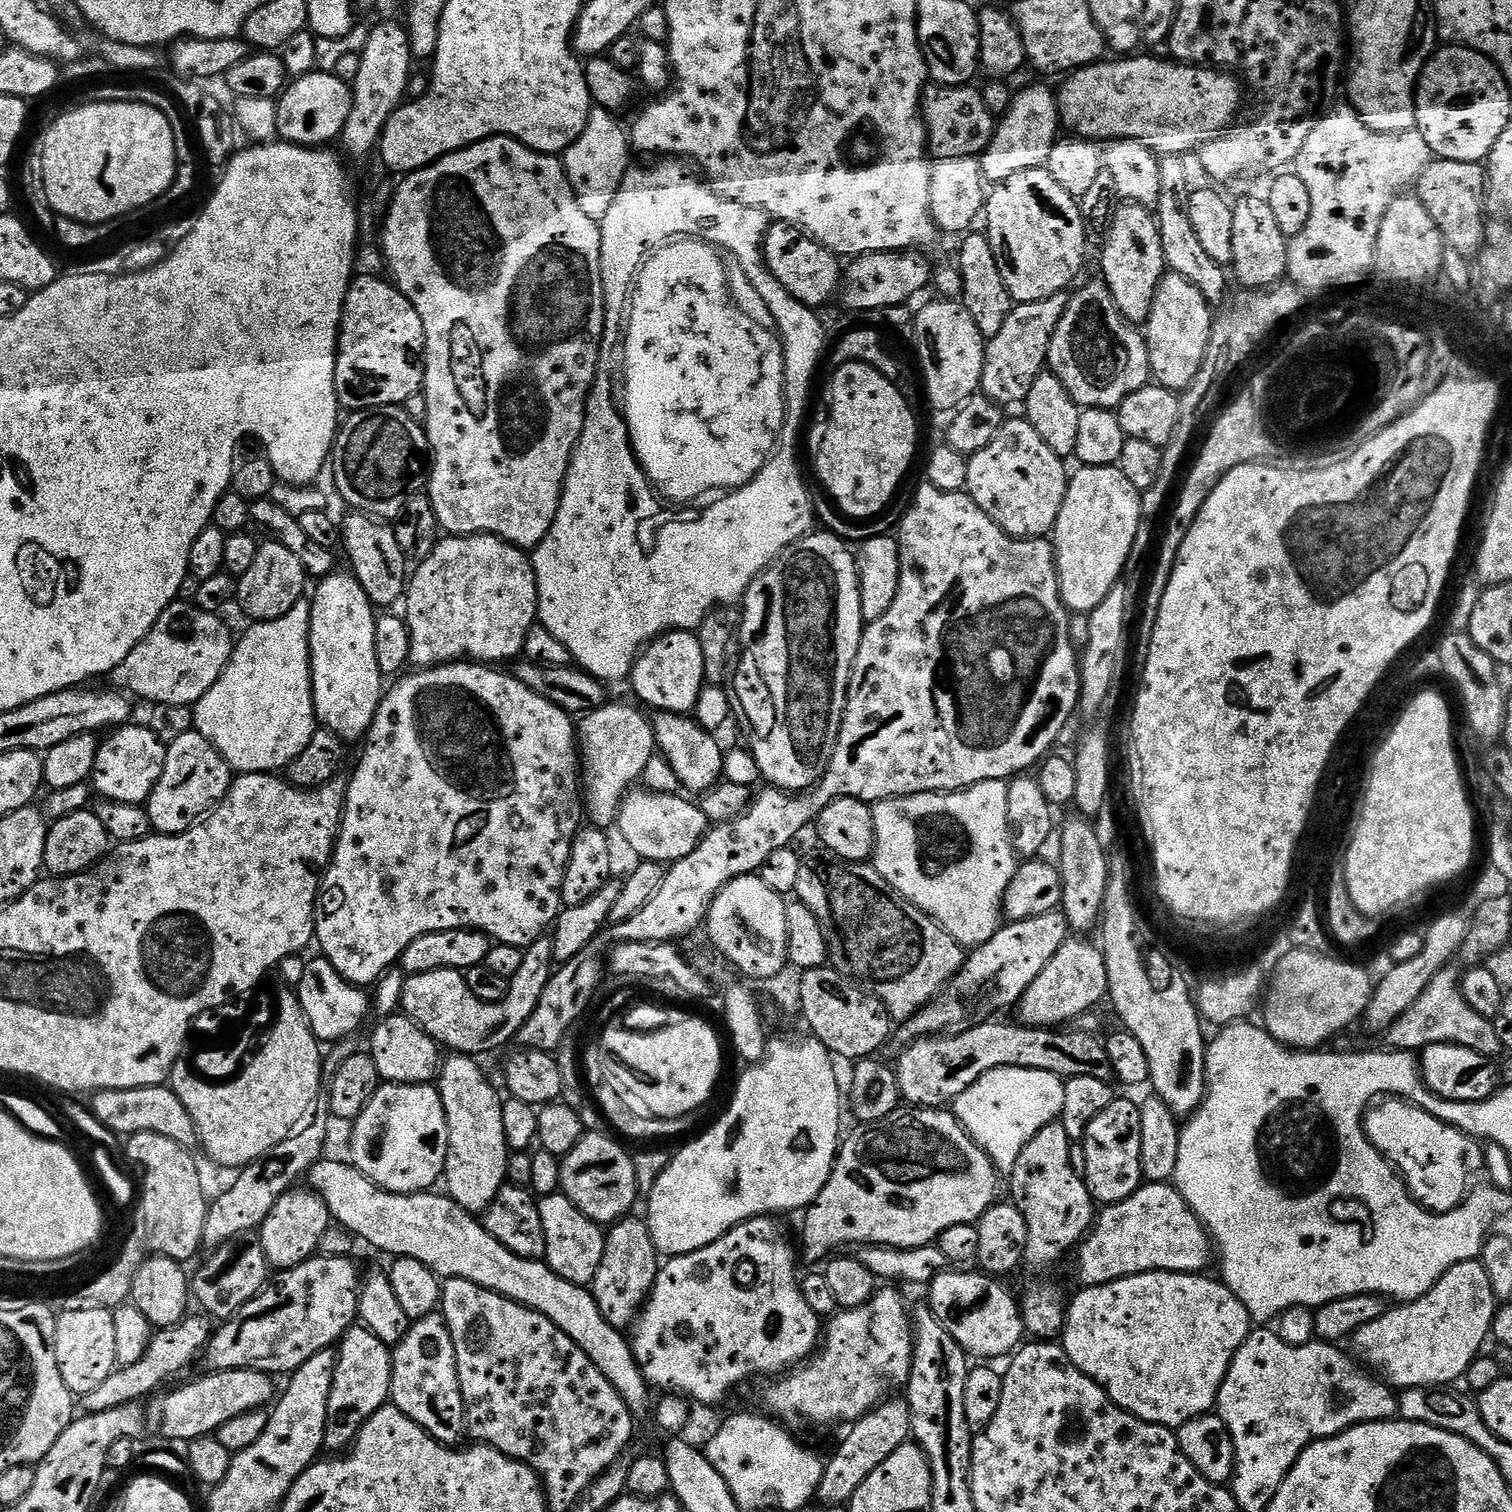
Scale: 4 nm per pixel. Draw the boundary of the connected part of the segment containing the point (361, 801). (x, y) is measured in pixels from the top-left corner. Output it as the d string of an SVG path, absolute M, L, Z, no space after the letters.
M480 662L438 664L435 668L413 671L413 676L401 675L393 683L397 684L383 693L380 709L362 744L364 753L352 772L352 781L349 779L346 784L344 819L336 834L332 863L323 873L316 901L315 943L320 943L323 959L328 960L330 966L334 966L334 970L338 970L338 974L351 984L375 985L399 961L410 942L442 930L472 928L476 932L485 932L495 943L528 948L555 925L562 911L560 887L564 885L564 871L572 843L586 816L582 799L582 768L578 763L578 732L569 713L530 690L515 675L503 676L492 668L495 667Z

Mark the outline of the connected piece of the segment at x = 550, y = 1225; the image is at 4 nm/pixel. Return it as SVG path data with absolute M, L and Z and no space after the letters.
M555 1190L549 1196L540 1196L540 1217L542 1230L546 1238L546 1254L544 1260L562 1278L575 1284L591 1285L594 1274L598 1274L598 1266L602 1262L605 1229L592 1220L563 1191Z

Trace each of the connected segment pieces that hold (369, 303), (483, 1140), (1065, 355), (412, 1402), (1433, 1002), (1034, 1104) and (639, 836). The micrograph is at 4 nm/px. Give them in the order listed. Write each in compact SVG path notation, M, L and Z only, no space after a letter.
M357 275L348 287L348 293L344 299L344 315L340 318L340 339L336 342L336 397L341 409L344 410L385 408L391 404L403 406L408 399L417 395L424 387L424 331L422 330L422 318L418 318L418 310L414 310L412 303L400 293L400 289L396 287L395 283L385 280L379 280L376 276Z
M463 1054L449 1057L438 1073L440 1097L448 1119L448 1157L442 1180L448 1183L447 1195L458 1206L470 1213L482 1214L508 1178L510 1149L506 1130L502 1130L502 1096L496 1093L495 1086L473 1057Z
M1096 278L1078 288L1071 293L1066 314L1062 314L1062 322L1058 322L1054 330L1047 367L1060 379L1062 386L1066 386L1070 398L1074 398L1074 402L1080 405L1081 409L1115 410L1127 396L1134 394L1134 390L1149 383L1152 365L1148 361L1148 341L1142 335L1141 329L1135 324L1129 324L1127 318L1118 310L1103 279Z
M439 1311L431 1312L426 1318L413 1320L412 1328L402 1338L400 1344L392 1348L392 1394L391 1403L402 1414L406 1414L422 1430L426 1430L434 1437L439 1444L456 1446L461 1443L460 1435L463 1437L466 1432L466 1421L464 1418L464 1399L460 1389L460 1379L458 1378L458 1366L456 1365L456 1355L454 1354L454 1342L450 1338L448 1323Z
M1455 967L1444 968L1426 986L1422 998L1402 1018L1398 1018L1389 1026L1386 1033L1387 1047L1401 1052L1419 1053L1431 1044L1457 1044L1466 1046L1483 1056L1493 1058L1501 1055L1500 1039L1496 1033L1496 1025L1491 1020L1482 1018L1482 1014L1470 1010L1466 998L1460 989L1458 972Z
M999 1068L990 1070L954 1102L954 1115L969 1138L992 1160L997 1173L1010 1174L1022 1150L1047 1124L1060 1119L1064 1080L1046 1070Z
M647 790L629 791L624 797L624 801L620 803L620 813L615 822L615 827L620 828L620 836L628 843L630 851L640 860L653 860L665 866L671 866L677 860L686 858L690 854L694 854L694 850L698 846L698 842L704 837L704 833L708 831L710 825L706 814L702 814L700 808L688 800L683 800L680 794L665 794L663 792L649 792Z

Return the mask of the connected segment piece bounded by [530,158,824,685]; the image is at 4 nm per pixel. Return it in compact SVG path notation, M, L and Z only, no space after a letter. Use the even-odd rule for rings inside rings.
M664 158L659 162L661 164L652 164L649 168L629 167L628 173L624 176L622 186L618 190L618 194L614 194L614 202L610 205L610 210L606 210L604 219L599 221L600 241L602 242L600 269L602 270L602 286L604 287L604 341L600 347L601 369L595 382L592 383L592 392L588 395L588 409L584 415L582 434L580 435L579 442L576 444L572 461L568 467L568 473L564 479L564 489L562 490L562 498L558 506L558 514L554 518L554 526L550 526L546 538L542 538L542 542L530 556L532 569L536 575L536 611L538 613L539 624L546 626L546 630L550 635L558 638L558 642L562 642L562 646L566 646L566 650L570 650L573 661L583 671L587 672L589 676L593 676L595 680L608 683L609 685L611 685L610 683L616 684L622 679L625 681L631 675L632 668L645 647L651 644L653 640L657 640L658 637L664 635L665 632L669 630L690 632L699 629L701 622L712 613L713 608L732 606L737 602L743 601L744 591L751 586L754 578L759 576L777 556L782 555L795 540L800 540L804 536L809 535L814 528L814 525L812 525L812 500L808 497L808 488L804 485L803 478L800 477L799 466L796 465L796 435L800 432L800 419L803 418L804 407L808 404L808 387L812 384L812 375L816 372L816 363L819 362L820 355L824 352L824 328L820 325L819 318L816 317L819 315L813 309L807 308L802 302L794 299L768 273L768 266L764 262L764 236L768 232L768 225L770 223L770 217L768 215L754 206L746 206L742 202L734 202L733 200L727 200L724 196L719 196L712 188L711 183L705 182L699 175L696 175L697 177L691 176L683 168L685 165L679 159ZM686 240L714 240L714 242L720 242L720 244L728 246L730 250L734 250L742 258L742 266L738 266L736 262L730 262L730 272L734 274L733 283L735 287L748 288L749 302L757 304L772 319L770 321L771 327L778 333L780 342L784 346L784 402L786 411L784 414L784 429L780 432L778 447L775 449L774 455L769 459L768 463L765 464L764 469L757 472L756 477L749 484L743 484L740 488L731 491L729 494L715 499L718 501L710 505L697 520L680 521L681 505L675 501L668 501L663 498L658 499L657 493L648 481L647 474L640 467L640 461L636 459L636 451L632 448L632 439L628 433L628 425L623 422L617 422L615 424L612 421L619 421L622 412L620 408L619 410L616 409L615 402L608 397L608 391L612 388L612 372L608 367L612 364L612 356L619 357L624 351L624 337L628 331L628 315L632 313L630 294L636 290L638 278L640 277L640 268L646 266L646 262L650 262L658 253L665 251L667 247L674 246L678 242L686 242Z

